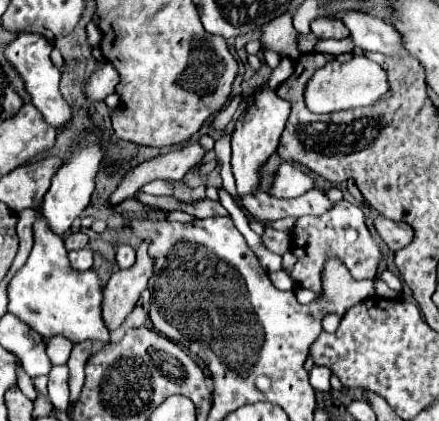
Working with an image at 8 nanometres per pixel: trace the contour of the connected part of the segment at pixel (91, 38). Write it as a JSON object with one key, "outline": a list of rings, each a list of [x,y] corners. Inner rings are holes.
{"outline":[[[89,21],[85,29],[87,29],[87,41],[89,41],[89,45],[91,45],[91,47],[97,47],[97,45],[101,43],[101,39],[103,39],[101,29],[99,29],[93,21]]]}

